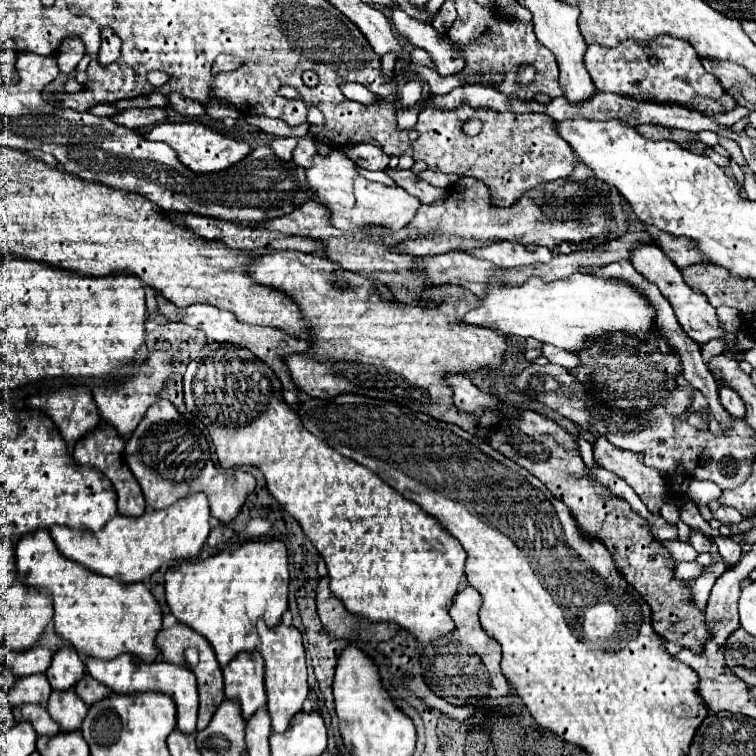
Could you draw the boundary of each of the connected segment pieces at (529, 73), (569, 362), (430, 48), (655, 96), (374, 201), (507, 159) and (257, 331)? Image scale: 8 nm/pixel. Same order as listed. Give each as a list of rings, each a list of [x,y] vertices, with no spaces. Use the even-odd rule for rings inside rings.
[[[521,65],[518,69],[519,81],[517,85],[520,87],[528,86],[535,78],[536,71],[531,65]]]
[[[542,344],[540,350],[542,350],[542,356],[546,356],[548,362],[552,362],[552,364],[558,364],[558,366],[564,366],[564,368],[574,368],[574,366],[580,364],[578,358],[572,352],[566,352],[562,348],[556,348],[556,346],[550,346],[550,344]]]
[[[398,6],[388,8],[388,12],[390,12],[390,20],[392,20],[394,28],[398,30],[398,34],[404,40],[408,40],[410,44],[424,48],[432,56],[440,76],[446,78],[446,76],[452,76],[454,72],[464,68],[462,58],[458,58],[452,52],[452,44],[448,42],[446,34],[440,34],[432,24],[416,22],[416,18],[410,18]]]
[[[662,36],[654,42],[654,46],[648,46],[648,48],[630,40],[620,42],[618,46],[612,46],[612,48],[590,44],[584,54],[584,64],[598,90],[616,92],[620,96],[628,96],[640,102],[688,106],[696,96],[718,100],[724,94],[720,80],[704,70],[694,48],[688,42],[678,38]],[[650,56],[656,56],[658,62],[650,64],[648,62]]]
[[[332,150],[328,156],[316,154],[312,166],[304,170],[310,192],[322,206],[326,206],[330,224],[342,232],[356,232],[364,224],[378,224],[390,230],[400,230],[414,218],[416,210],[420,208],[420,200],[408,194],[404,188],[384,186],[360,176],[342,150]]]
[[[462,106],[456,112],[424,110],[414,128],[420,134],[417,142],[412,142],[414,160],[424,160],[428,168],[436,172],[452,172],[482,180],[490,188],[496,206],[512,206],[536,184],[570,176],[576,162],[574,152],[568,142],[556,134],[554,120],[548,114],[500,114],[480,110],[478,118],[484,124],[482,132],[466,136],[460,126],[474,116],[478,116],[478,112],[468,106]]]
[[[154,290],[154,296],[156,296],[156,302],[158,302],[158,312],[162,316],[166,316],[168,320],[180,320],[180,322],[184,322],[184,324],[188,324],[188,326],[204,332],[206,338],[212,340],[212,342],[228,342],[228,344],[234,344],[234,346],[240,346],[240,348],[248,348],[256,358],[260,358],[262,362],[266,362],[276,372],[276,376],[280,378],[280,382],[282,382],[282,386],[286,390],[294,390],[294,384],[290,380],[288,368],[284,366],[282,358],[286,354],[292,354],[292,352],[306,352],[308,350],[308,342],[306,340],[288,336],[286,332],[282,332],[278,328],[272,328],[272,326],[254,326],[254,324],[238,322],[234,318],[234,314],[230,314],[228,310],[210,306],[210,304],[194,304],[194,306],[178,308],[170,300],[164,300],[162,294],[158,294],[156,290]]]

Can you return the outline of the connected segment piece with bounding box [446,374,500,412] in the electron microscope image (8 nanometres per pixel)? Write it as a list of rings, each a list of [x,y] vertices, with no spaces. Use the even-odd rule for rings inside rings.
[[[446,374],[446,382],[452,388],[452,402],[460,412],[496,410],[500,406],[498,398],[478,390],[464,374]]]

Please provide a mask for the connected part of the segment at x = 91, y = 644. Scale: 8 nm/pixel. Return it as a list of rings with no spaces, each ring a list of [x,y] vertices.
[[[48,530],[28,534],[18,542],[16,574],[22,584],[50,594],[54,604],[54,632],[80,656],[112,660],[128,652],[146,664],[158,658],[154,638],[162,628],[162,610],[142,582],[126,586],[74,564],[58,552]]]

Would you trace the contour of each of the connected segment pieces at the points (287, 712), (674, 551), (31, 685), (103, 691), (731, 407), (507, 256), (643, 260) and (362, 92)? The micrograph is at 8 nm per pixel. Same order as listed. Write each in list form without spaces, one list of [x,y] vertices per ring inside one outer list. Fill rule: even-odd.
[[[258,622],[260,634],[260,654],[266,662],[266,694],[268,694],[268,712],[272,718],[272,732],[284,732],[290,724],[290,718],[302,710],[304,700],[308,698],[308,682],[306,682],[306,660],[302,636],[294,626],[278,624],[276,628],[268,628],[264,622]]]
[[[664,540],[662,544],[670,548],[670,556],[672,556],[674,560],[694,560],[694,558],[696,558],[696,550],[694,550],[688,542]]]
[[[34,674],[34,676],[16,679],[14,686],[10,686],[4,692],[6,692],[8,704],[10,704],[10,710],[12,710],[12,718],[14,718],[13,708],[20,706],[20,704],[46,706],[52,688],[50,688],[50,684],[48,684],[44,674]]]
[[[86,674],[86,676],[74,686],[74,692],[82,698],[82,702],[84,702],[86,706],[92,706],[94,702],[100,702],[102,698],[108,698],[108,696],[110,696],[110,690],[108,690],[104,684],[96,682],[90,674]]]
[[[720,388],[720,400],[722,400],[722,406],[734,416],[734,418],[744,418],[746,414],[746,408],[744,408],[744,402],[742,398],[730,390],[730,388]]]
[[[506,240],[490,242],[490,246],[484,246],[484,248],[466,250],[466,254],[480,258],[480,260],[490,260],[492,264],[496,264],[500,268],[550,262],[550,258],[552,258],[552,250],[546,250],[546,246],[538,246],[534,252],[528,252],[522,244],[514,244],[514,242],[506,242]]]
[[[636,244],[632,254],[630,254],[630,262],[632,266],[652,284],[656,284],[660,288],[660,292],[664,294],[664,298],[672,304],[674,308],[674,314],[680,322],[680,326],[684,328],[684,332],[696,340],[698,344],[706,344],[708,340],[712,338],[720,338],[724,336],[724,330],[720,328],[720,322],[718,322],[718,316],[714,314],[716,310],[710,306],[708,298],[702,294],[702,292],[694,292],[684,280],[682,280],[682,274],[680,270],[662,254],[662,250],[654,244]]]
[[[343,82],[340,89],[349,100],[357,101],[364,105],[371,105],[376,102],[375,95],[361,84]]]

